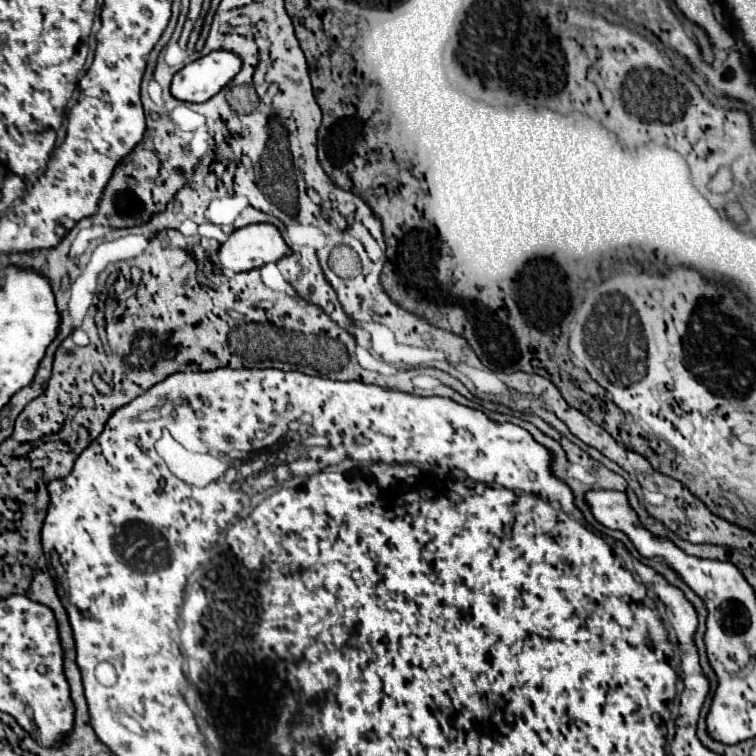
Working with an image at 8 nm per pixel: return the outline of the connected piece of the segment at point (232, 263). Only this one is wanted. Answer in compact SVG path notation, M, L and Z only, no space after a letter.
M251 224L229 234L217 250L217 260L233 272L247 272L291 254L279 230L271 224Z

